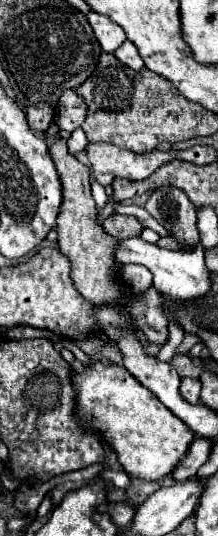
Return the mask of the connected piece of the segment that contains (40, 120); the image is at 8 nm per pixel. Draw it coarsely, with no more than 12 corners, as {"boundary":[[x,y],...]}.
{"boundary":[[45,102],[25,108],[27,122],[35,132],[47,130],[53,108]]}

